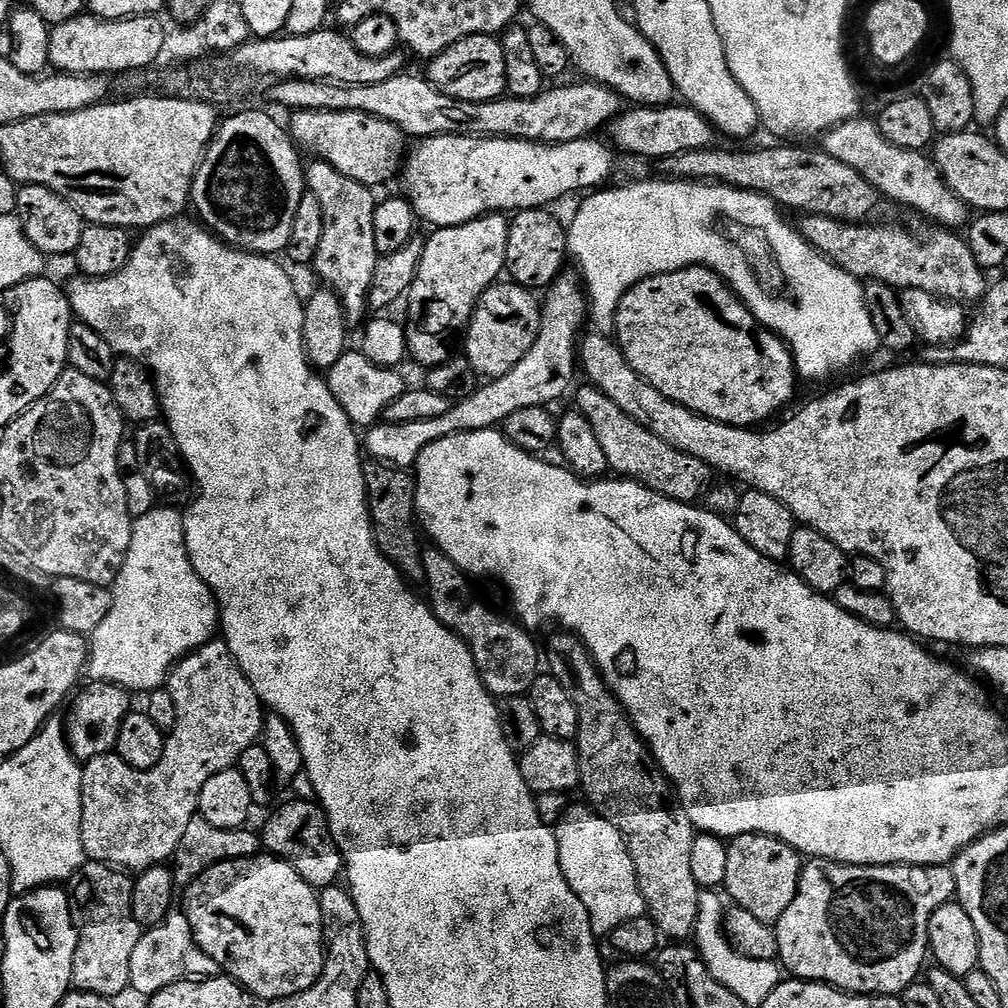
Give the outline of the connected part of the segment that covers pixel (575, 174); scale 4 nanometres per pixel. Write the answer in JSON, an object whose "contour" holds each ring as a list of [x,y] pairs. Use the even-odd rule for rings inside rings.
{"contour":[[[429,136],[417,143],[420,145],[413,156],[411,153],[407,157],[402,169],[403,195],[410,201],[417,217],[423,223],[425,220],[432,224],[433,229],[462,226],[489,214],[515,214],[521,208],[548,208],[571,192],[584,194],[589,190],[600,190],[611,181],[608,179],[616,168],[617,153],[607,143],[604,145],[596,139],[600,138],[540,144],[537,140],[508,140],[505,136]]]}

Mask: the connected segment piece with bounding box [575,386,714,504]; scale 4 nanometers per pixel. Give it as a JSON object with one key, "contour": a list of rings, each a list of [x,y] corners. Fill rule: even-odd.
{"contour":[[[591,386],[576,396],[575,407],[594,426],[594,434],[598,434],[598,442],[602,442],[602,450],[608,459],[608,467],[617,477],[636,480],[660,496],[677,500],[683,504],[696,504],[713,487],[713,469],[706,462],[694,458],[690,454],[682,454],[682,450],[674,450],[662,438],[658,438],[650,430],[643,428],[634,418],[630,418],[602,390]]]}

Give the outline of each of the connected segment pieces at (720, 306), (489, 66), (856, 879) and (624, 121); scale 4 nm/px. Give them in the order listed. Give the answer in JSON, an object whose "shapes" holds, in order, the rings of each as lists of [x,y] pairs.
{"shapes":[[[[703,266],[680,268],[676,272],[663,272],[661,276],[651,276],[642,282],[638,282],[631,290],[624,293],[623,298],[620,299],[620,305],[616,311],[616,331],[614,336],[624,352],[624,357],[630,362],[632,369],[647,384],[657,388],[666,398],[694,410],[700,416],[717,420],[723,424],[729,424],[735,428],[752,428],[753,426],[763,425],[760,423],[763,420],[770,419],[771,416],[778,415],[791,402],[792,395],[796,392],[798,373],[796,363],[792,361],[791,349],[776,333],[768,331],[767,328],[761,328],[756,323],[748,307],[736,297],[735,292],[711,268]]],[[[471,36],[454,42],[442,54],[427,61],[426,79],[432,87],[437,88],[455,100],[462,102],[490,102],[501,99],[507,93],[506,58],[503,43],[496,36]]],[[[809,859],[800,869],[800,881],[794,902],[786,906],[786,914],[776,921],[774,931],[777,940],[777,954],[783,971],[789,977],[806,980],[814,984],[827,984],[830,988],[839,988],[842,992],[851,992],[857,996],[899,996],[911,984],[917,983],[925,971],[924,959],[929,959],[928,927],[930,918],[936,915],[939,908],[944,907],[956,895],[956,883],[951,867],[925,866],[923,864],[834,864],[831,860]]],[[[673,102],[667,106],[632,106],[629,109],[629,112],[628,109],[621,111],[612,121],[611,143],[621,153],[629,152],[630,155],[641,156],[644,160],[659,162],[674,154],[686,154],[686,150],[710,148],[715,141],[712,139],[717,139],[718,136],[712,123],[701,112],[696,112],[680,102]]]]}

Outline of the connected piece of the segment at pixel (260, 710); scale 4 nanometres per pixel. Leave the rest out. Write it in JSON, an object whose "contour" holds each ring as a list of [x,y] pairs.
{"contour":[[[214,638],[185,656],[173,668],[166,687],[174,698],[178,718],[174,730],[165,739],[164,753],[158,766],[143,770],[131,768],[121,756],[115,754],[99,756],[83,765],[82,846],[89,861],[110,864],[132,874],[171,861],[178,842],[182,842],[182,834],[186,834],[186,826],[197,819],[202,786],[206,786],[214,774],[237,767],[241,754],[261,739],[266,709],[223,639]]]}

